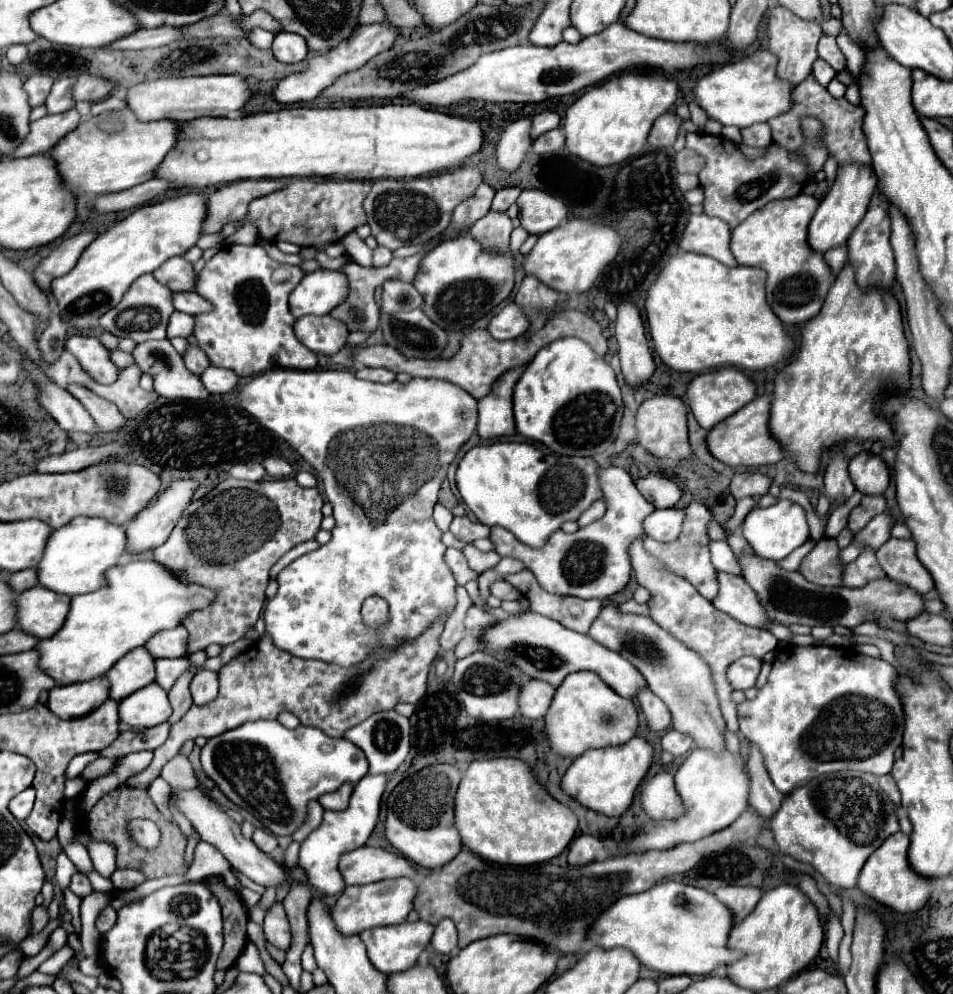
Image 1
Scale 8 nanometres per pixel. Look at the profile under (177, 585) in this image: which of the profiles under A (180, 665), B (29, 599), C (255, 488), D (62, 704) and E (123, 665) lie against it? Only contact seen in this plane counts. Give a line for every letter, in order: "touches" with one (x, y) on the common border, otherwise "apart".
A: apart
B: touches (61, 624)
C: touches (190, 582)
D: touches (79, 681)
E: touches (122, 657)

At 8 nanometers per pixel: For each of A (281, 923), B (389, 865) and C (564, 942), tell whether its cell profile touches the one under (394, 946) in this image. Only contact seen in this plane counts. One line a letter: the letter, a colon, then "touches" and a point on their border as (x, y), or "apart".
A: apart
B: apart
C: touches (427, 921)

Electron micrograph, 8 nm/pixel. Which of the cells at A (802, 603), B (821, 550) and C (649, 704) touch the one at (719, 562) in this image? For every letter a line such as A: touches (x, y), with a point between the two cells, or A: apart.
A: touches (739, 565)
B: apart
C: apart

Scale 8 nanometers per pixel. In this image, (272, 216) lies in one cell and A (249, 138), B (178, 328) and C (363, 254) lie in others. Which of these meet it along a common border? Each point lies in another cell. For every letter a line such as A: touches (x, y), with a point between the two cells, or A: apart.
A: touches (329, 178)
B: apart
C: touches (345, 234)

